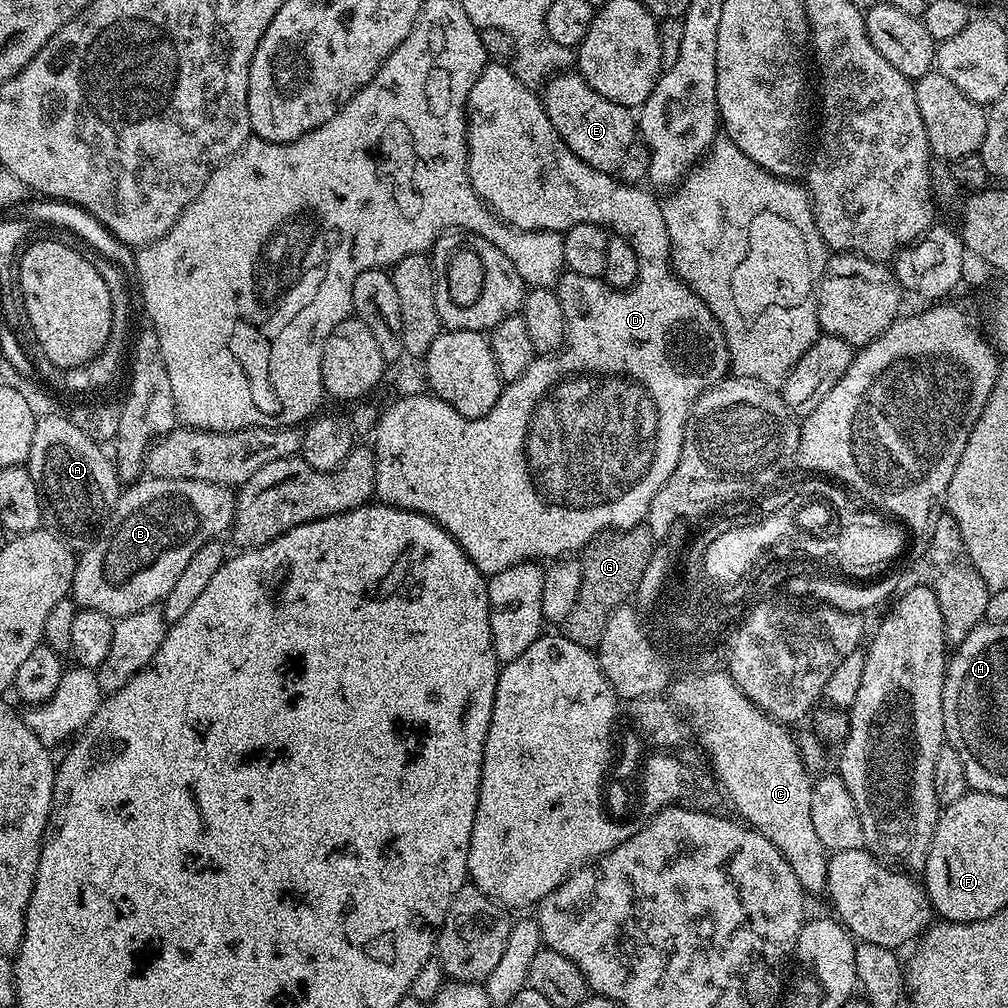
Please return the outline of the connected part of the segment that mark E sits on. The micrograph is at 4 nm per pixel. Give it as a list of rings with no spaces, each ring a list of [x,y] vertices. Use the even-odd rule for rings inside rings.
[[[576,70],[557,72],[543,88],[544,109],[562,142],[566,142],[582,162],[594,166],[594,170],[619,173],[627,150],[638,140],[638,124],[633,113],[618,102],[610,102],[610,98],[602,98]]]

